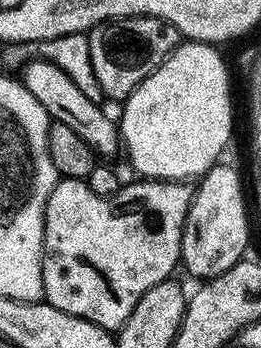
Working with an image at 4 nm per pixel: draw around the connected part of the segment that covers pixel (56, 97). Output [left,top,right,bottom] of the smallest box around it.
[20,57,122,159]

